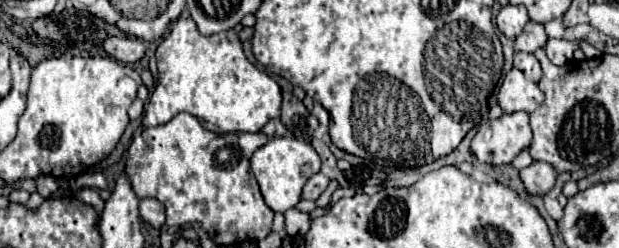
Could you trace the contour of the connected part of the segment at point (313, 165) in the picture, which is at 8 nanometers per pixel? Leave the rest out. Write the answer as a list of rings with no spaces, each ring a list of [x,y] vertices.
[[[287,135],[284,137],[274,137],[270,139],[264,147],[260,147],[252,159],[252,173],[256,175],[256,181],[260,185],[262,197],[266,201],[266,205],[272,211],[278,213],[286,213],[288,209],[292,209],[302,195],[302,187],[306,185],[306,181],[320,171],[320,157],[314,151],[312,145],[308,145],[306,141],[298,141],[296,137]]]

